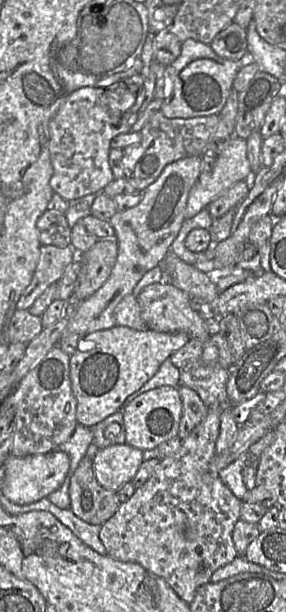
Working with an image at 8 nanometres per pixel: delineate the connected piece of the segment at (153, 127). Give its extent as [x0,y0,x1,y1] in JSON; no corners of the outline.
[122,112,219,192]

